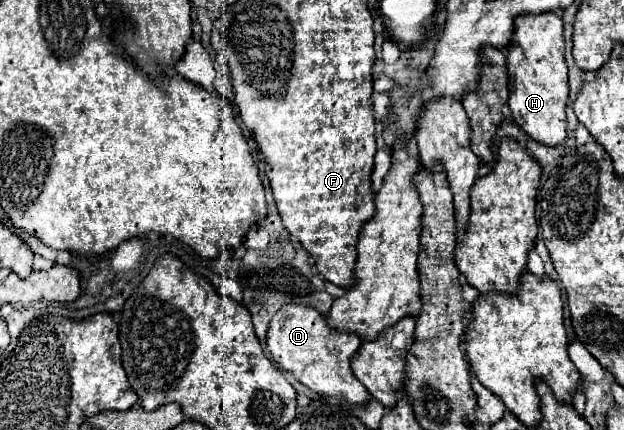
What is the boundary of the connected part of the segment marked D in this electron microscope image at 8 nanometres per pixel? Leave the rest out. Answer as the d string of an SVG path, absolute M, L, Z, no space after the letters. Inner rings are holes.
M308 306L280 308L268 328L268 350L282 370L288 370L312 392L328 398L344 398L352 406L364 406L370 400L368 390L352 374L352 356L358 352L360 344L362 340L358 336L328 328L322 314Z

